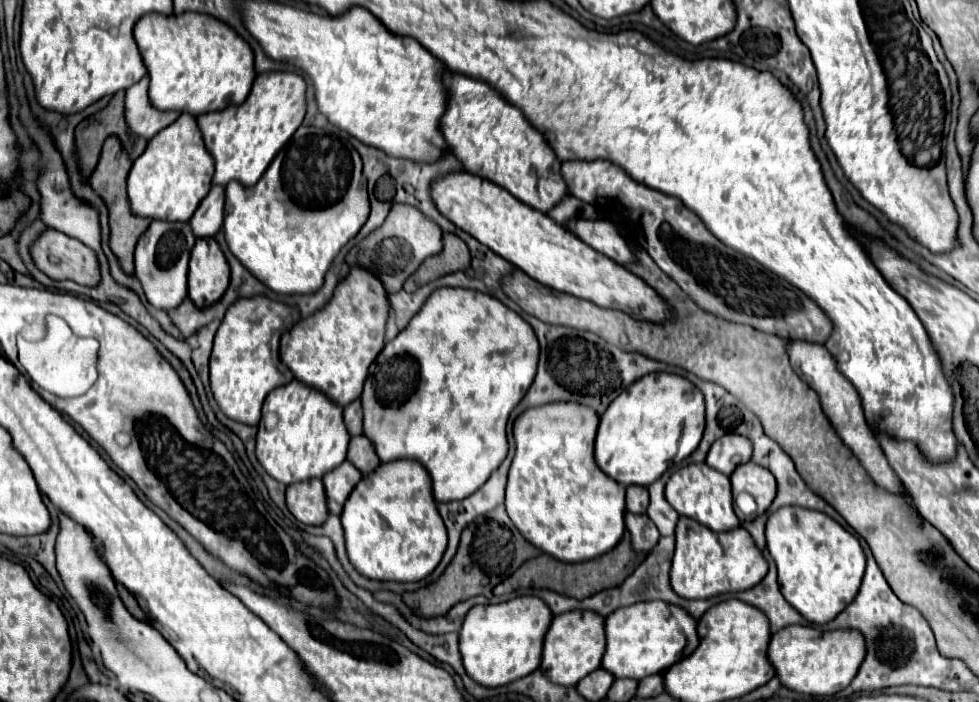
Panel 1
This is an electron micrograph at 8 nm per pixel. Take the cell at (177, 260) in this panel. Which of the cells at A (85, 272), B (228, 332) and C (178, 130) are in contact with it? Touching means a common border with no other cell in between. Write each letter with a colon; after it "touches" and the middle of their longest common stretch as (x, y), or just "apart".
A: apart
B: apart
C: touches (170, 220)

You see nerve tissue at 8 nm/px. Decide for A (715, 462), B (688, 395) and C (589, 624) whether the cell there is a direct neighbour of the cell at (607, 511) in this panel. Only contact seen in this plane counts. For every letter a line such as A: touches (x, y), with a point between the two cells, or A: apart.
A: apart
B: touches (596, 460)
C: apart

